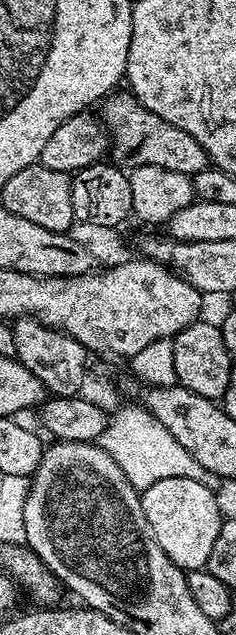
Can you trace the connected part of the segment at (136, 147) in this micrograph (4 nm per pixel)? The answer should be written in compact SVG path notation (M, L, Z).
M121 92L110 93L99 105L99 120L111 142L112 164L120 165L126 171L135 167L163 167L190 178L194 173L210 168L211 162L203 147L199 147L197 140L187 135L187 131L179 131L179 127L171 127L167 119L159 119L159 115L147 111L132 92Z

